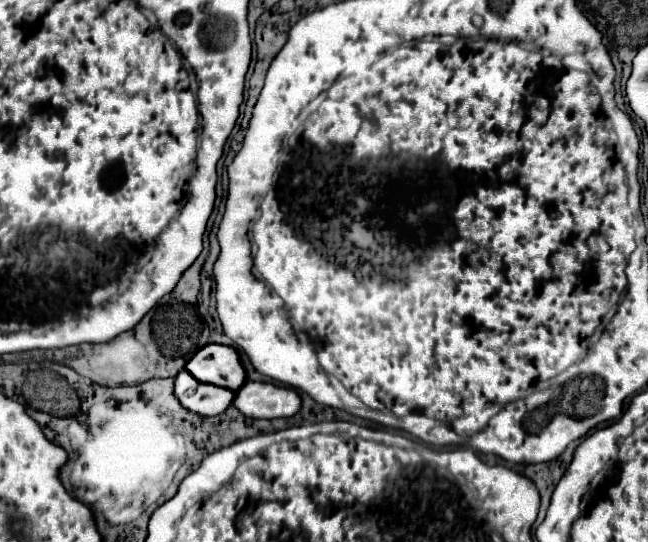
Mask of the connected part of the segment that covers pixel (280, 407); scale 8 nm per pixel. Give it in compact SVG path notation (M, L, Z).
M247 382L237 390L233 404L249 418L283 418L301 410L301 396L271 382Z

